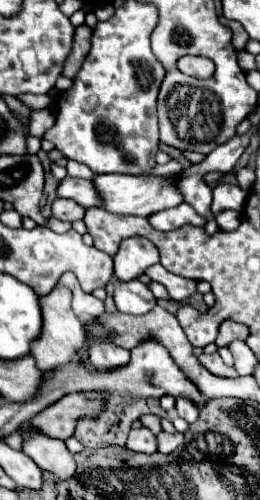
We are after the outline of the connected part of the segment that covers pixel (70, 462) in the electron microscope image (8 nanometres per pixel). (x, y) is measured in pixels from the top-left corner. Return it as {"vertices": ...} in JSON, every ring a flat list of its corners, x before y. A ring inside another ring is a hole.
{"vertices":[[30,422,22,424,18,430,22,434,24,454,28,454,42,470,50,470,62,480,74,476,76,464,62,440,46,436,42,430,34,428]]}

